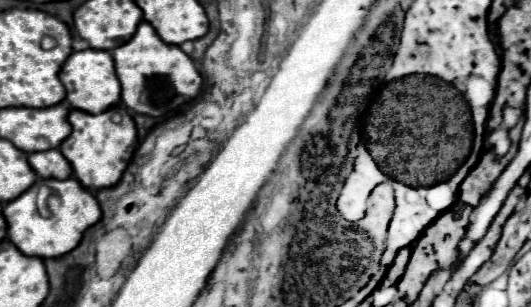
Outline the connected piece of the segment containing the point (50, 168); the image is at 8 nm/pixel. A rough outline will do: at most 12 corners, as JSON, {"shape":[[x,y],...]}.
{"shape":[[58,148],[32,152],[30,166],[40,178],[66,180],[70,162]]}

